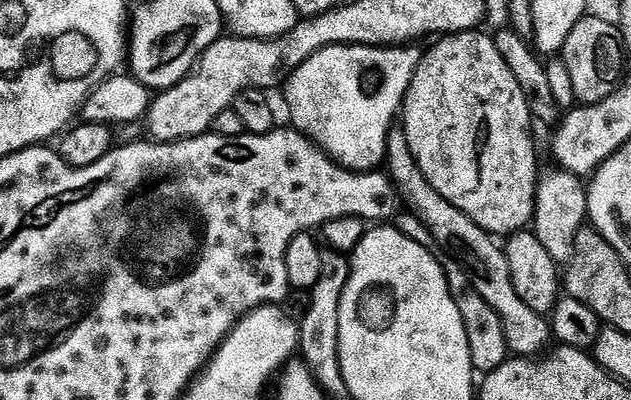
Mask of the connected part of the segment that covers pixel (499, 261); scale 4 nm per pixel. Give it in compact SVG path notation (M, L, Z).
M396 127L388 134L388 156L386 158L386 173L390 178L401 202L406 204L407 212L424 224L430 231L433 242L448 252L451 260L460 262L464 273L470 279L472 290L498 315L504 325L504 334L508 344L509 354L518 357L535 358L549 348L550 321L547 316L530 311L522 299L518 299L518 291L514 291L514 283L510 279L510 263L508 254L503 248L495 245L493 234L487 233L474 219L470 219L454 203L442 199L434 187L422 175L414 155L410 151L410 143L406 139L403 128Z

